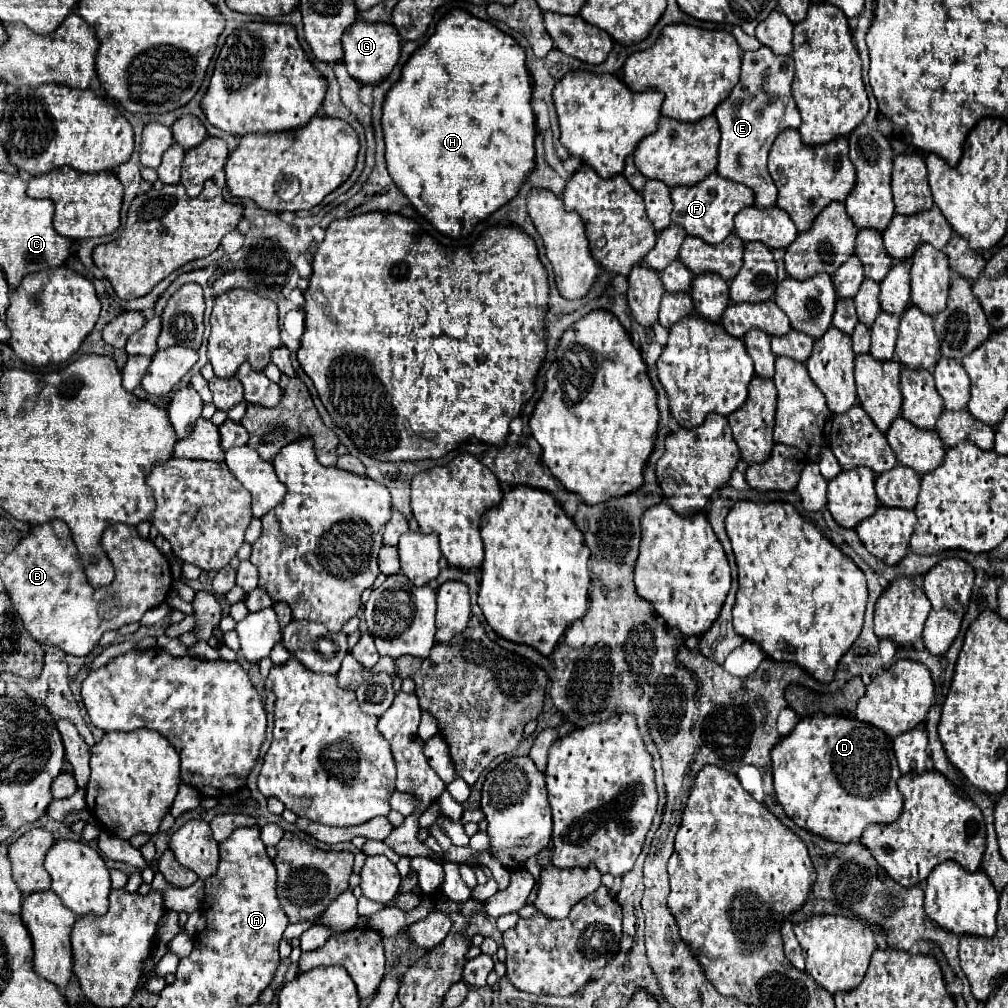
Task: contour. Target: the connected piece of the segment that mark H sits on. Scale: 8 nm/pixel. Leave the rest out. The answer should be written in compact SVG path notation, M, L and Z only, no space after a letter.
M453 9L447 13L439 25L435 35L417 49L411 59L405 63L401 79L389 89L385 103L383 103L383 133L385 133L385 161L389 175L393 177L395 185L403 191L403 195L411 201L419 215L431 221L439 233L453 239L464 238L473 231L477 223L487 219L493 211L507 205L513 197L517 197L521 185L525 183L527 175L535 169L535 115L531 109L531 77L525 67L525 49L507 33L493 27L489 21L481 21L463 9Z

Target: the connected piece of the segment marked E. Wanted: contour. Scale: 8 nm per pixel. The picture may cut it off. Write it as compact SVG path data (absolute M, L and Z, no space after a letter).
M769 47L747 51L743 53L739 83L715 111L721 129L717 173L753 189L759 209L769 209L777 203L777 187L767 171L769 149L781 131L799 129L801 125L801 115L791 95L791 81L793 59L789 55L775 55Z

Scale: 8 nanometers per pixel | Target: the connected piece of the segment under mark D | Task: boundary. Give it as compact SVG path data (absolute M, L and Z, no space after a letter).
M815 715L797 723L791 735L783 737L771 751L773 757L773 785L779 805L795 825L807 829L833 843L851 843L861 837L869 825L889 825L899 819L903 797L897 791L901 771L891 749L891 741L877 727L837 715Z

